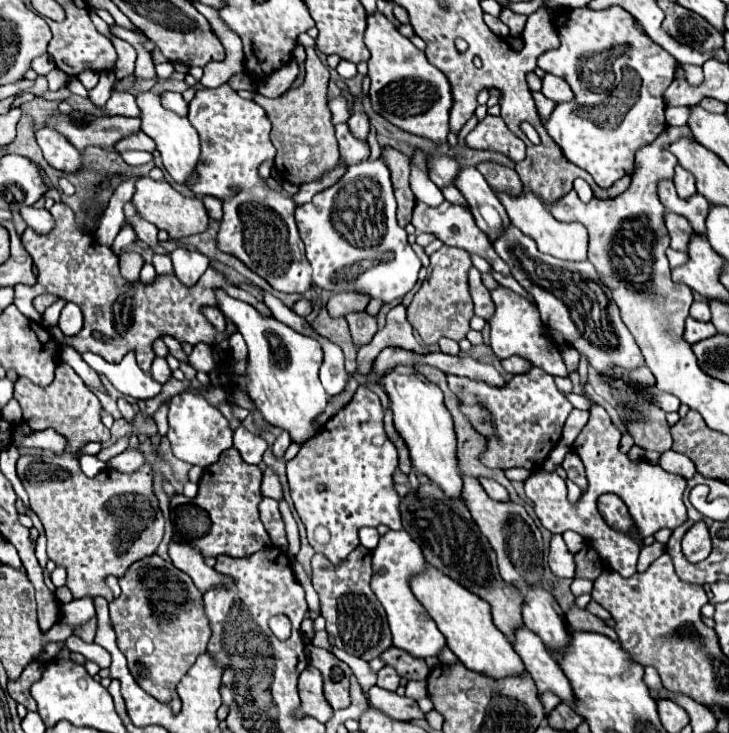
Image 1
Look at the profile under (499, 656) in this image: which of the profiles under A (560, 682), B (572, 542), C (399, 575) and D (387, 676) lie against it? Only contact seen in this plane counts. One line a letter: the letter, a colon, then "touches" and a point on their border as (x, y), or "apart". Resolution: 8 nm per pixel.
A: touches (519, 656)
B: apart
C: touches (424, 607)
D: apart

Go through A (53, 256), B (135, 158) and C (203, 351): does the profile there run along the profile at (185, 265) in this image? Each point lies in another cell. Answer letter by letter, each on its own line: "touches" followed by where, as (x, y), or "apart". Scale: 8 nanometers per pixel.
A: touches (191, 285)
B: apart
C: apart

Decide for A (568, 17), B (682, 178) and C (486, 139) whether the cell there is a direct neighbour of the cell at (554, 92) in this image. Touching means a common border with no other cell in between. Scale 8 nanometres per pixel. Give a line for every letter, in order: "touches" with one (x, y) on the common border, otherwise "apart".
A: touches (566, 83)
B: apart
C: apart

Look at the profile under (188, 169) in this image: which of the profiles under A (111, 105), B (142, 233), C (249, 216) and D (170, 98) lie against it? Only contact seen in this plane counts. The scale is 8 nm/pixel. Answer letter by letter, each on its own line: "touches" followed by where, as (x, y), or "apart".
A: touches (136, 105)
B: apart
C: touches (199, 146)
D: touches (172, 108)

